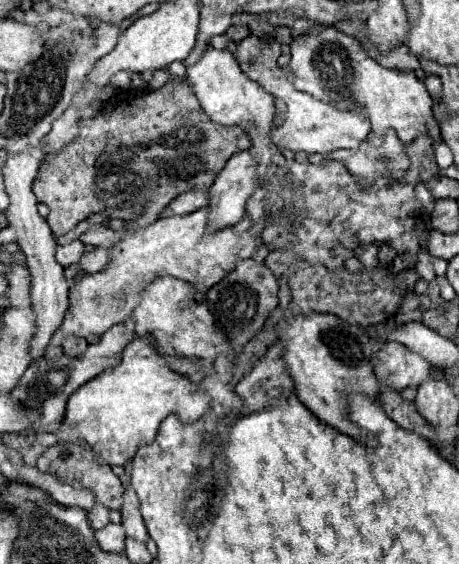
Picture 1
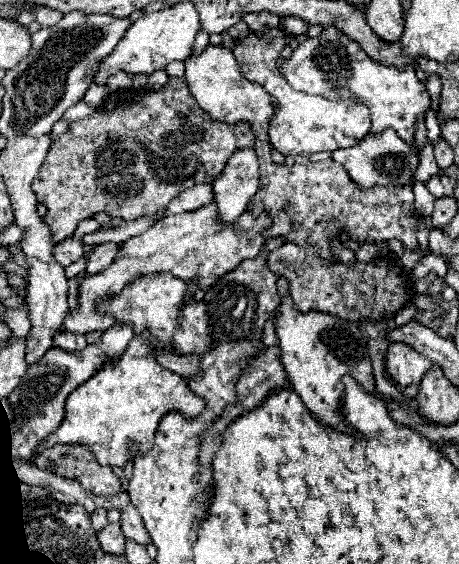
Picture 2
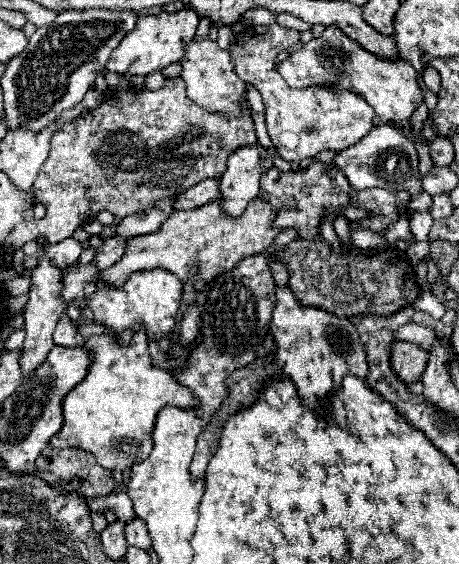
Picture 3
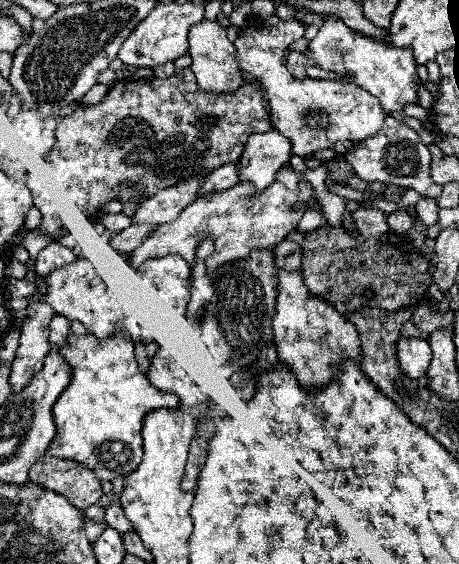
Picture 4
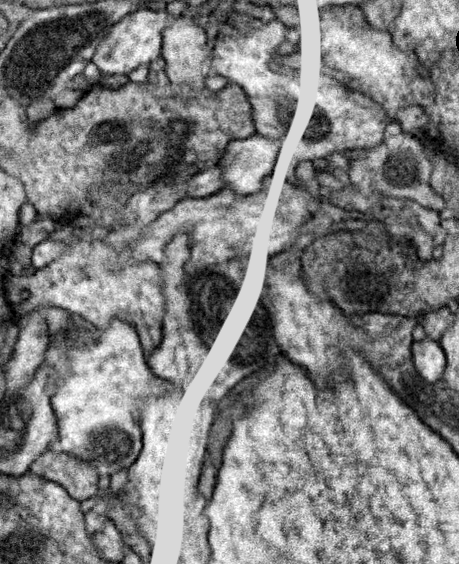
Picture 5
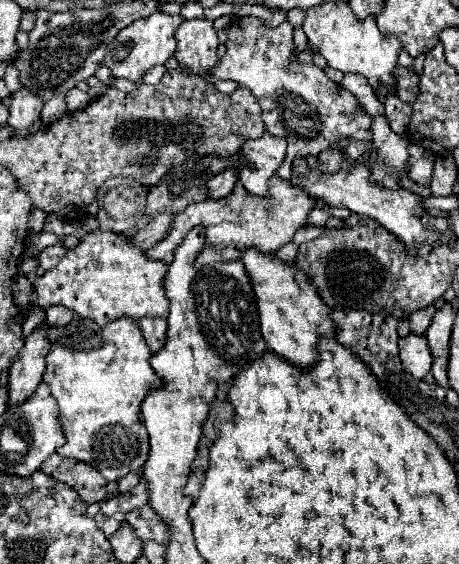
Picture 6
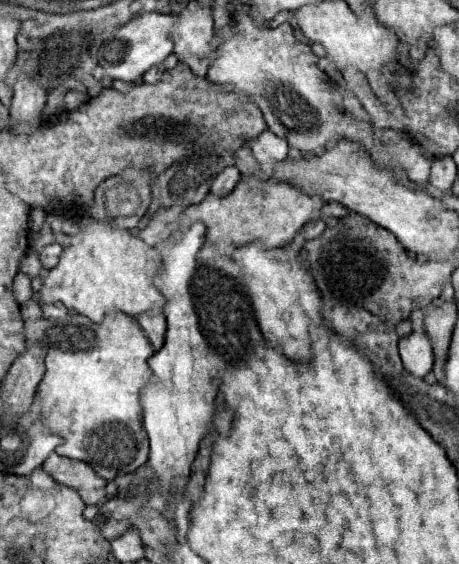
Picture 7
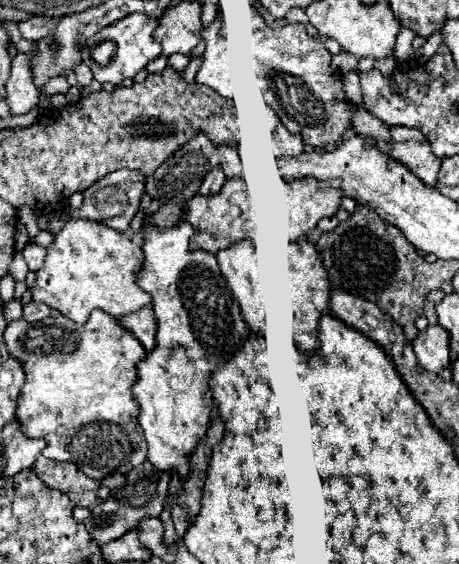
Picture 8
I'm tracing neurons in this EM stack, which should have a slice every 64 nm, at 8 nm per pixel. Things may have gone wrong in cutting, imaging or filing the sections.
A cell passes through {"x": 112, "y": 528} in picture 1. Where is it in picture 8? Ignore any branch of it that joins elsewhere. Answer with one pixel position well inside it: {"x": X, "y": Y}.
{"x": 127, "y": 549}

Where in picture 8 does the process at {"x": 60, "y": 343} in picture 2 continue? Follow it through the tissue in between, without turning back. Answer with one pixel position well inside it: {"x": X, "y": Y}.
{"x": 33, "y": 313}

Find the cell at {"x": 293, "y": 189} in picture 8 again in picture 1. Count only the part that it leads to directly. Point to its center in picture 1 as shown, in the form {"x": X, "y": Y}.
{"x": 180, "y": 248}

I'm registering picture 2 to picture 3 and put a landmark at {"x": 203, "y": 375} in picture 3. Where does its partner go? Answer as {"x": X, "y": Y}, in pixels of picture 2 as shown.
{"x": 203, "y": 375}

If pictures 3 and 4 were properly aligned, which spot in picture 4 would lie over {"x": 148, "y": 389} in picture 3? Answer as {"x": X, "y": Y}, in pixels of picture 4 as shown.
{"x": 138, "y": 397}

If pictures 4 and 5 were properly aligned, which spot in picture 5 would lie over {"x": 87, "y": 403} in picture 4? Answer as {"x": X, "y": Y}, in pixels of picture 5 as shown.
{"x": 89, "y": 395}

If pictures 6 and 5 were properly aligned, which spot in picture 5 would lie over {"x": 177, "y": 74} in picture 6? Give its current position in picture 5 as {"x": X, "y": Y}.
{"x": 163, "y": 71}

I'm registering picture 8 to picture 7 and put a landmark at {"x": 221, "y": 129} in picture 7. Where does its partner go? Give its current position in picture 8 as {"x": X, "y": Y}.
{"x": 208, "y": 132}

